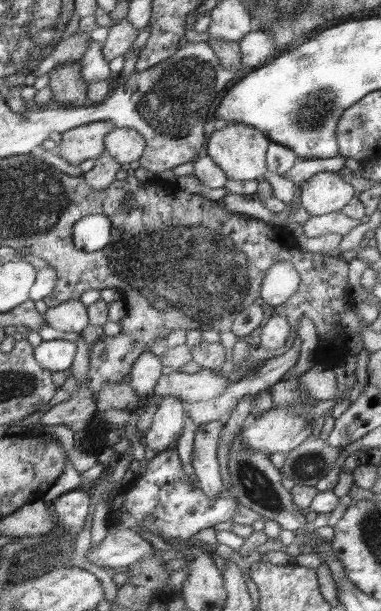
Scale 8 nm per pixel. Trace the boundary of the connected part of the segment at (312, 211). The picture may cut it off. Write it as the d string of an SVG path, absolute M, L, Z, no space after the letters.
M335 171L319 172L300 184L301 207L310 216L341 211L355 196L356 189Z

